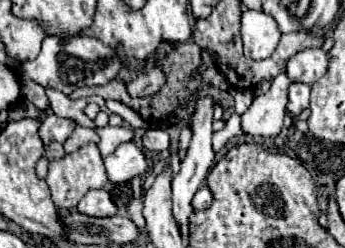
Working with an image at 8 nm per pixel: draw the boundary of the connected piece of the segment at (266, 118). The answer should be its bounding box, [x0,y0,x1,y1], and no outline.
[241,75,289,137]

